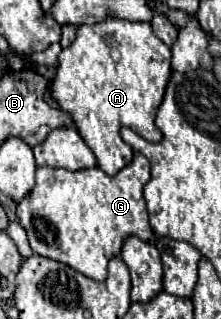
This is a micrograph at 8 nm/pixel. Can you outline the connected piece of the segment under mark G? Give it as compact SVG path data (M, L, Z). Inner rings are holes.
M140 152L136 154L134 162L124 166L116 176L106 176L98 166L94 168L86 168L86 170L64 170L64 168L48 168L48 166L40 166L36 170L36 186L32 188L32 192L16 202L16 216L20 226L26 230L28 240L30 240L30 248L40 254L46 256L50 260L62 262L74 270L78 270L80 274L102 282L106 278L106 266L108 260L112 256L118 256L122 242L128 236L138 236L140 240L146 242L154 242L154 232L150 230L148 224L148 212L146 212L146 202L142 196L142 188L150 178L150 162L140 156Z

